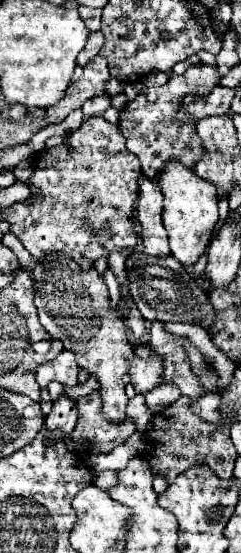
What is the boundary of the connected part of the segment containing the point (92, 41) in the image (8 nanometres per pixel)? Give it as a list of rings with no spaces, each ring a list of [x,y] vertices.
[[[97,31],[97,33],[91,33],[87,39],[87,45],[85,45],[85,47],[83,47],[83,51],[79,53],[79,59],[77,59],[77,63],[79,63],[81,67],[85,67],[85,63],[89,63],[89,61],[91,61],[91,57],[99,55],[99,51],[101,51],[104,41],[105,38],[103,35],[101,35],[101,31]]]

